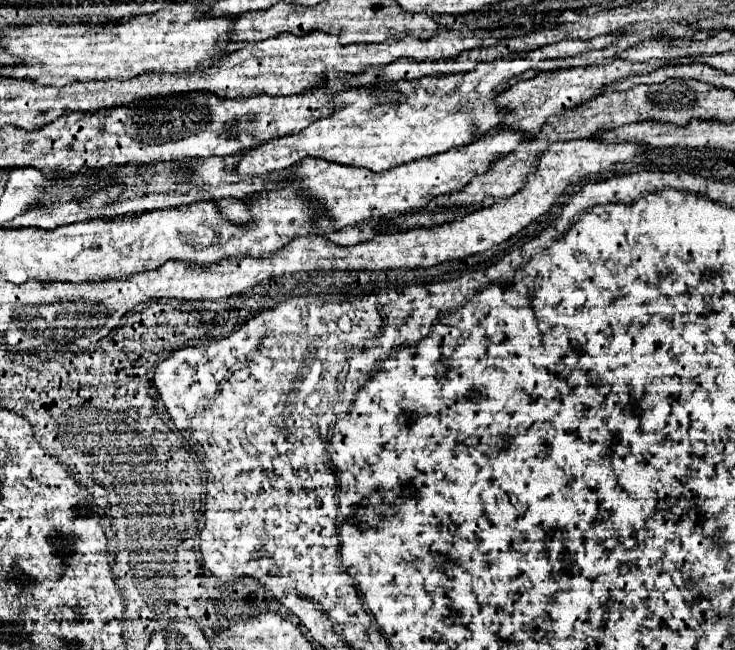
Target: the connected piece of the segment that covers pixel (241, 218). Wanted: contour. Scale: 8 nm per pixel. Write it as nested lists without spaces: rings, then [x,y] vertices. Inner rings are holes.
[[[236,197],[218,199],[218,207],[222,209],[222,213],[224,213],[228,219],[232,219],[232,221],[236,221],[236,223],[246,223],[246,219],[248,219],[246,205],[244,205],[240,199],[236,199]]]

